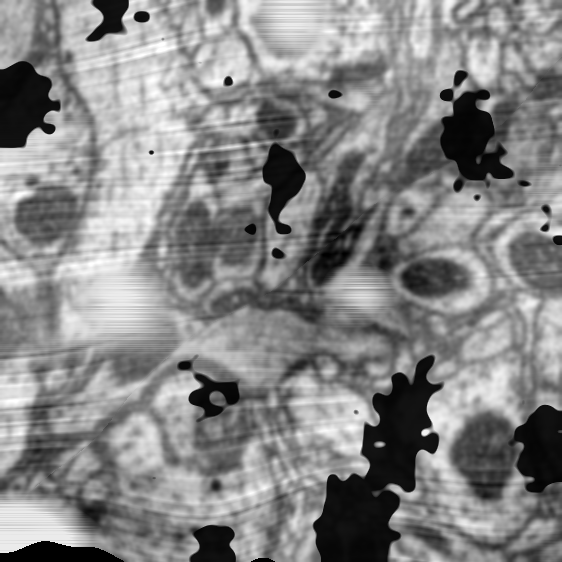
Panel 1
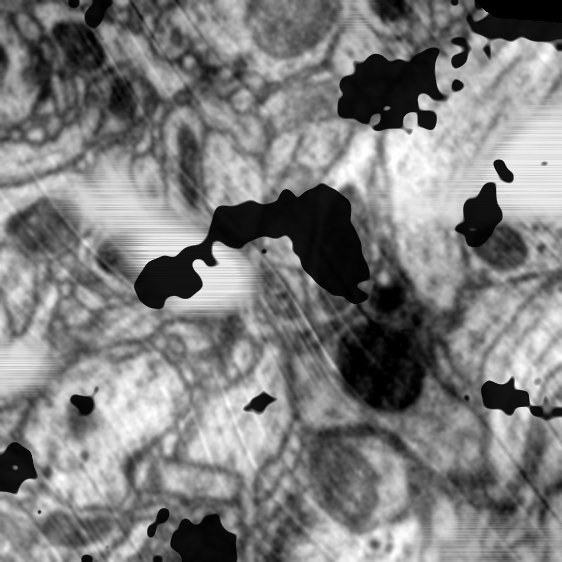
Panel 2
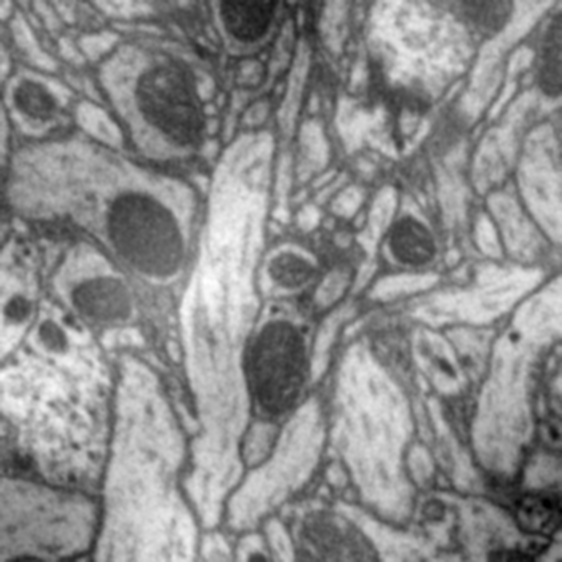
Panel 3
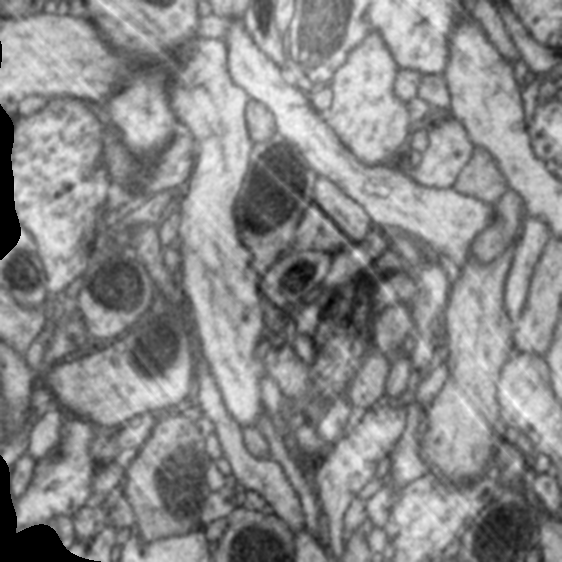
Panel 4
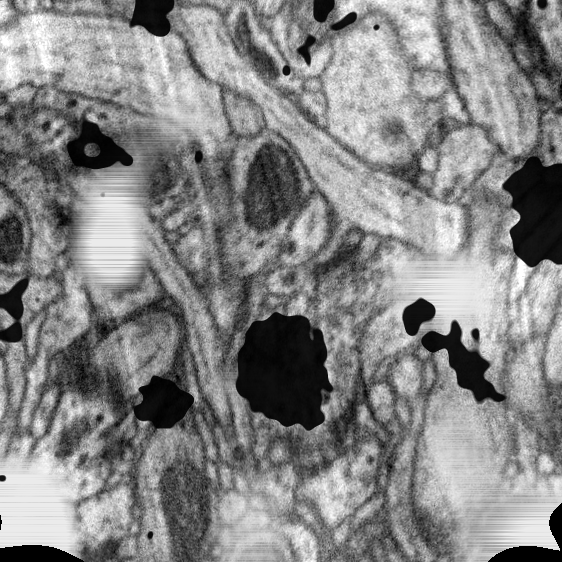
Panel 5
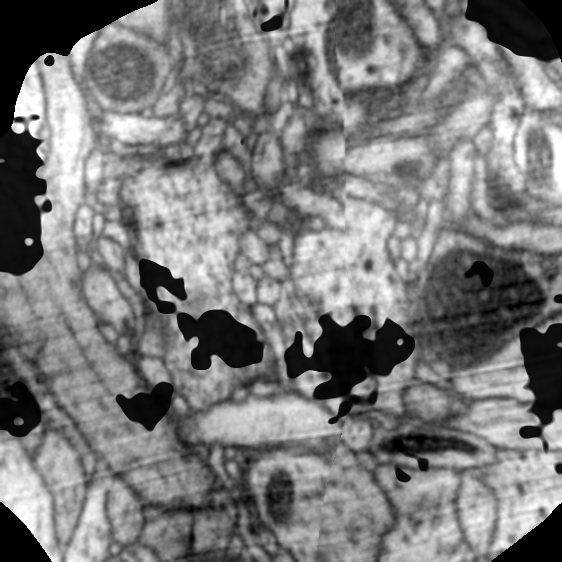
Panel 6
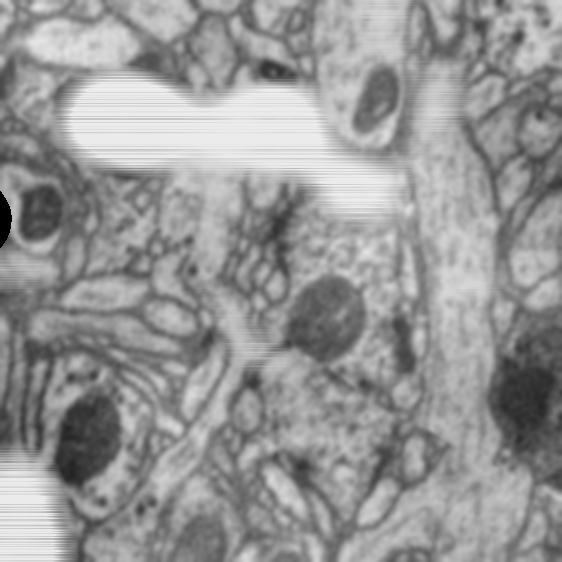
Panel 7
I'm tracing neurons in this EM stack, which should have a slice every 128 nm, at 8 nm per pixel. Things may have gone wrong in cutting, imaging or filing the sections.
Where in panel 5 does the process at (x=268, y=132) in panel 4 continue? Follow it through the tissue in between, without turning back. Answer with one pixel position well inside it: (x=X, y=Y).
(x=247, y=119)

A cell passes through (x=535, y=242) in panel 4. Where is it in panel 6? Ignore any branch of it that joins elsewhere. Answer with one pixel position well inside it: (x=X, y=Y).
(x=84, y=554)

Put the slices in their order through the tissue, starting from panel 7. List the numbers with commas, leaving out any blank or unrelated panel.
7, 6, 5, 4, 3, 2, 1

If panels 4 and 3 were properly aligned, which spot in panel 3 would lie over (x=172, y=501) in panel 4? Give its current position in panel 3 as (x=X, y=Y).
(x=159, y=64)

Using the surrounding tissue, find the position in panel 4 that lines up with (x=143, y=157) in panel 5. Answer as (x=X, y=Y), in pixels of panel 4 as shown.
(x=151, y=159)

